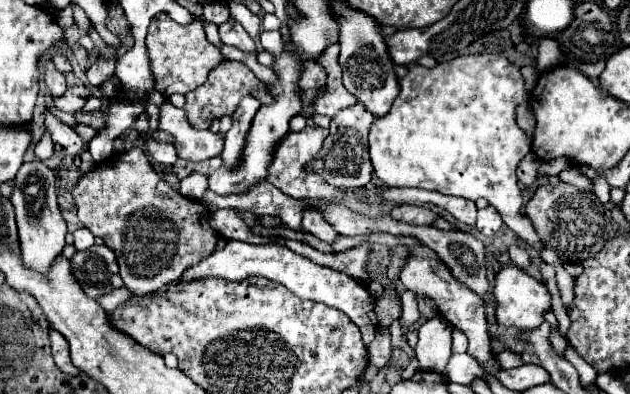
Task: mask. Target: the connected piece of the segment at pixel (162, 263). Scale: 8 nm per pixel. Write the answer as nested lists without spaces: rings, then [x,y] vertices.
[[[133,147],[125,153],[111,155],[103,163],[97,163],[89,173],[83,175],[83,179],[77,181],[73,197],[79,221],[115,251],[123,283],[129,291],[133,291],[133,295],[149,295],[159,291],[163,285],[177,281],[187,267],[209,257],[219,241],[217,231],[209,223],[211,211],[207,205],[183,197],[177,189],[163,181],[141,147]]]

